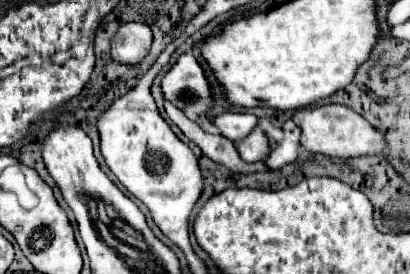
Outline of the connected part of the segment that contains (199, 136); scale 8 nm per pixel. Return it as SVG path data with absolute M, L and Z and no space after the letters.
M165 101L165 111L169 115L169 119L195 143L201 147L201 151L213 159L215 163L227 167L229 171L237 173L237 175L247 175L247 173L263 173L263 171L269 171L265 163L245 163L239 153L237 153L237 147L233 141L229 141L227 137L223 135L211 135L207 131L203 131L197 123L189 121L177 107L169 105Z

